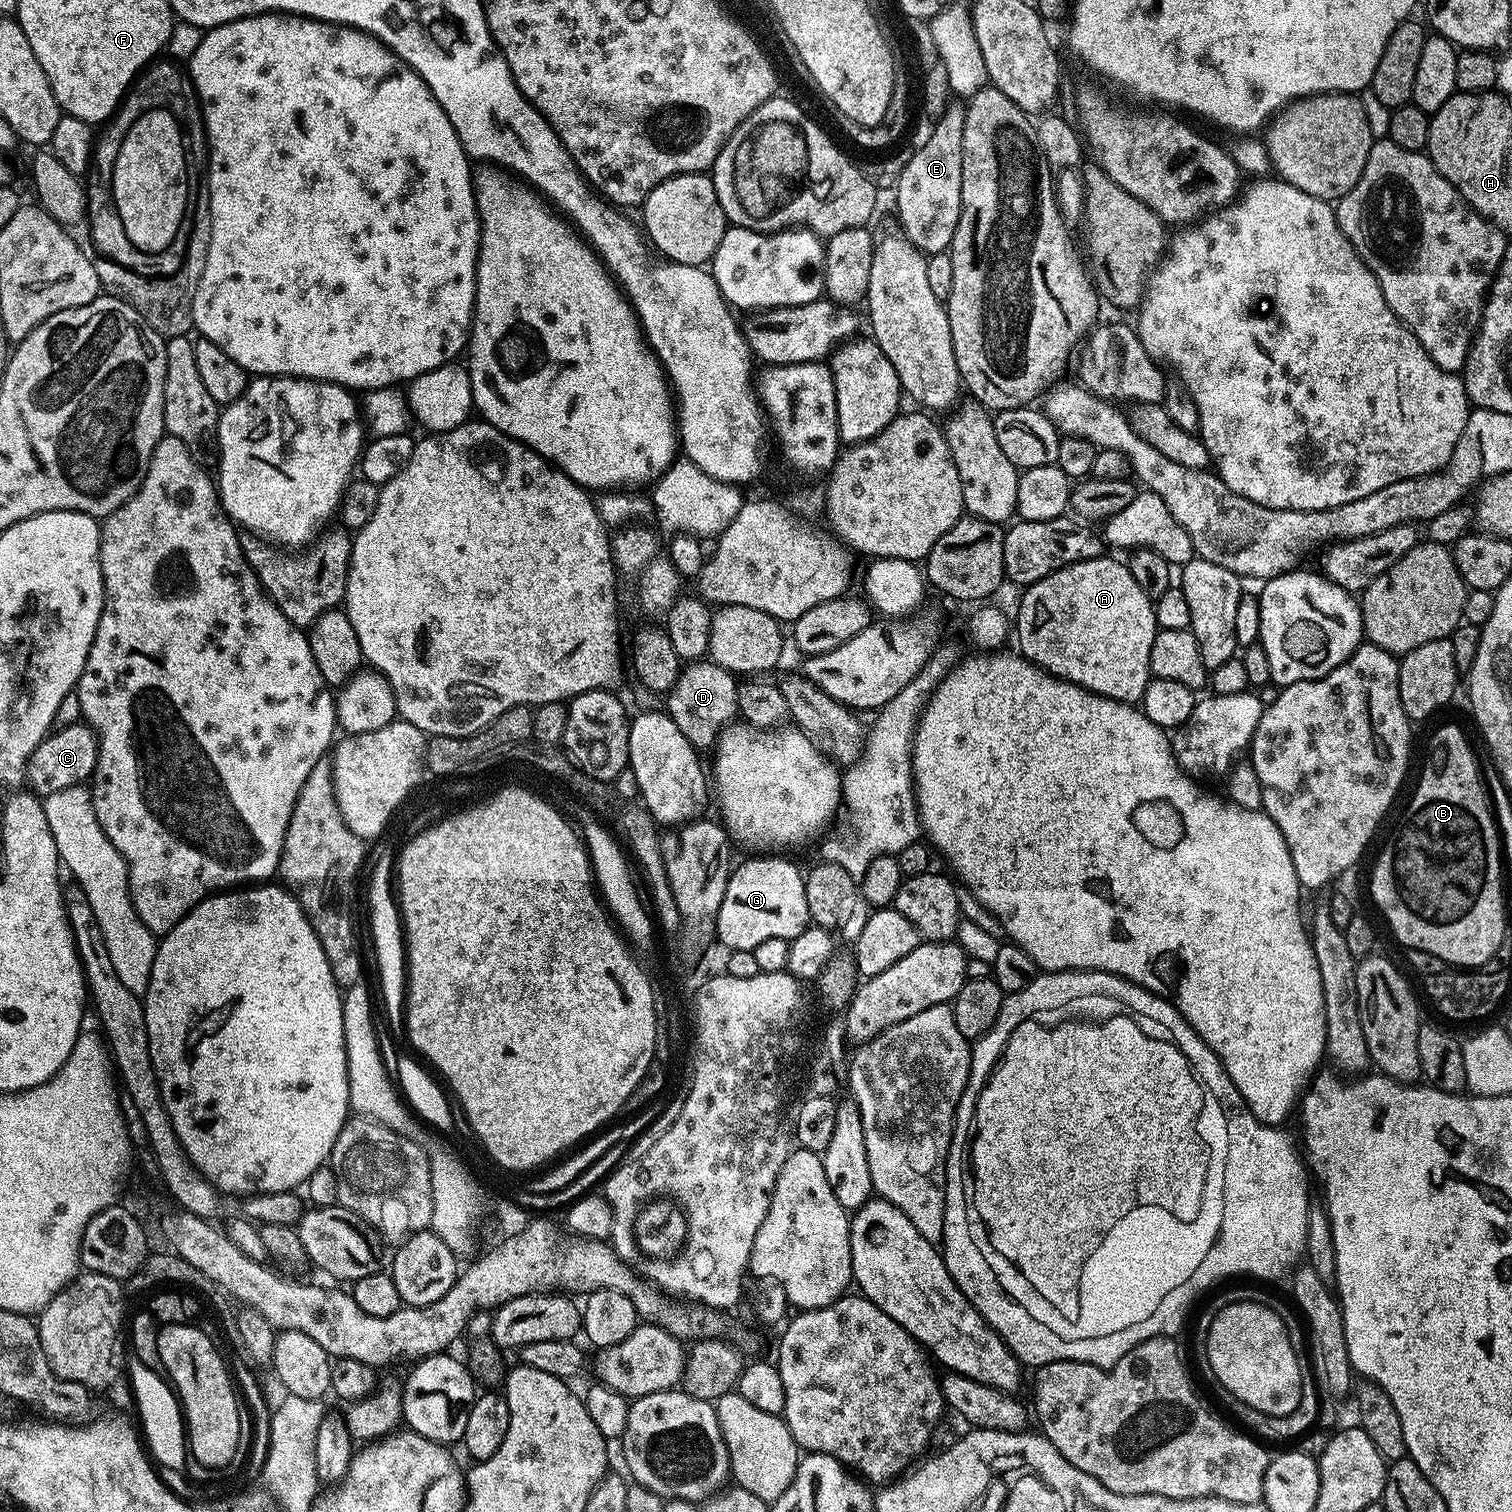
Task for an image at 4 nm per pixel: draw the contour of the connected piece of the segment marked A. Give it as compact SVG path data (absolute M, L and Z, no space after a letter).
M1099 558L1095 560L1082 560L1067 567L1060 568L1056 572L1050 573L1036 584L1027 586L1020 600L1020 609L1014 612L1014 640L1020 643L1019 655L1036 667L1048 672L1049 675L1058 680L1068 680L1071 684L1076 684L1080 688L1093 692L1098 696L1104 696L1107 700L1118 700L1122 704L1135 705L1143 701L1144 691L1150 679L1150 646L1154 646L1154 638L1158 631L1156 626L1156 610L1153 601L1148 599L1146 594L1142 594L1138 582L1134 582L1134 574L1130 574L1127 563L1116 560L1106 560Z

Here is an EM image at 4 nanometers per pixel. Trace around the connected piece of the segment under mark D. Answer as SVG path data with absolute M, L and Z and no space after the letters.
M708 658L681 667L678 682L666 696L666 700L668 700L666 712L672 717L678 730L682 730L682 734L686 734L686 738L691 742L693 748L697 750L715 749L722 733L729 727L727 724L732 719L737 719L737 683L737 677L733 673L712 663Z

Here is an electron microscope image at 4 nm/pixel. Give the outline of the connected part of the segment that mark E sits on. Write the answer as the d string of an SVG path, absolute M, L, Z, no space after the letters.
M949 107L937 119L933 126L933 133L924 136L924 145L917 147L913 158L902 170L894 187L896 194L896 212L900 215L899 231L905 240L919 252L931 254L934 252L948 252L954 230L958 226L960 207L962 206L962 134L964 133L964 108Z

